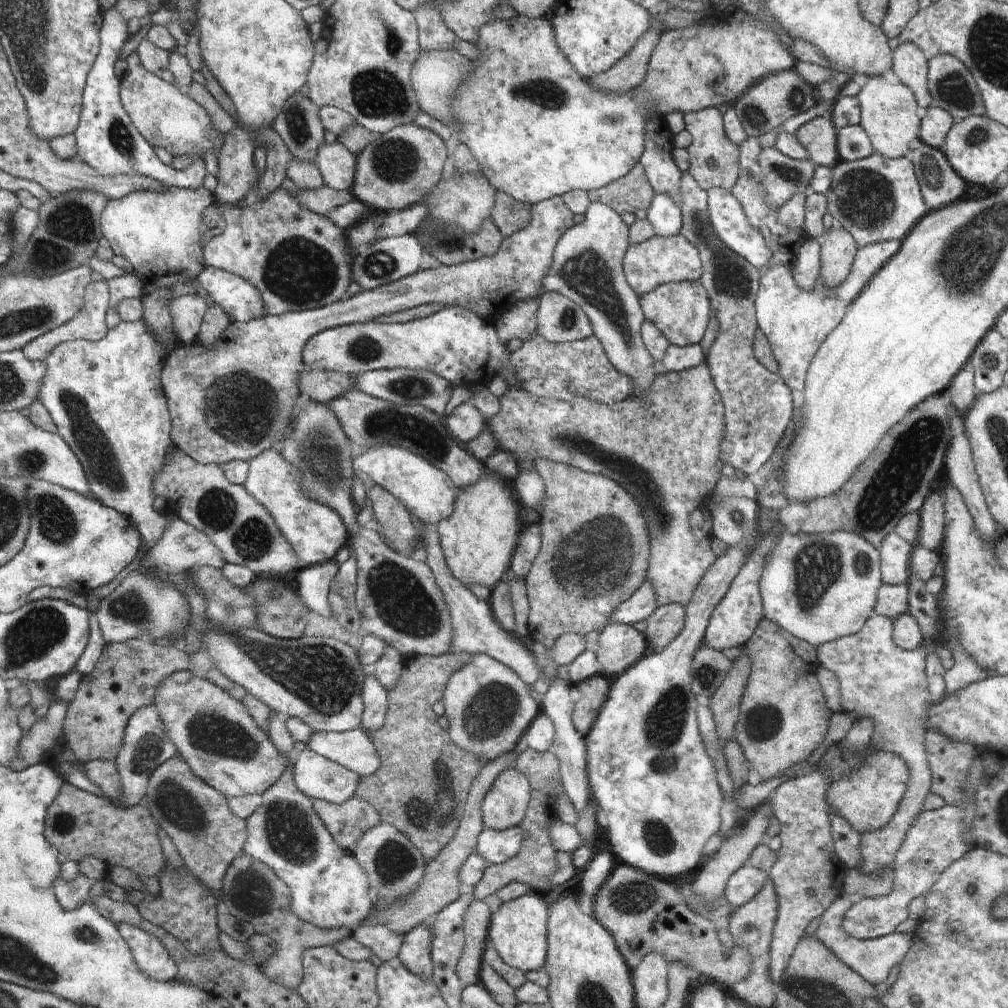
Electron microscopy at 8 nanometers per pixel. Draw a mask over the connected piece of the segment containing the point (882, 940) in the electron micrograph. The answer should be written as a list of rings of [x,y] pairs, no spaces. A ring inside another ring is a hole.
[[[841,893],[832,905],[821,916],[820,924],[816,928],[816,938],[834,954],[834,958],[838,958],[840,962],[844,962],[850,970],[854,970],[856,974],[862,976],[869,984],[874,986],[882,984],[890,976],[890,972],[897,964],[902,964],[904,956],[910,950],[913,943],[912,934],[890,934],[888,936],[879,937],[878,939],[869,939],[860,941],[851,938],[841,928],[842,918],[844,914],[853,906],[849,895]]]

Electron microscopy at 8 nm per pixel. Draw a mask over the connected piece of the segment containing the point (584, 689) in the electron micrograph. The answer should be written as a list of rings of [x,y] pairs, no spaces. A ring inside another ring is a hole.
[[[595,675],[575,686],[580,692],[580,700],[575,705],[572,723],[582,737],[586,737],[592,729],[610,686],[602,675]]]

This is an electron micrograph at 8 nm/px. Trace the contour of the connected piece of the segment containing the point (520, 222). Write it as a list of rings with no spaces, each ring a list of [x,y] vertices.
[[[504,192],[494,194],[494,206],[490,219],[503,237],[509,236],[530,224],[530,208],[527,203],[520,203]]]

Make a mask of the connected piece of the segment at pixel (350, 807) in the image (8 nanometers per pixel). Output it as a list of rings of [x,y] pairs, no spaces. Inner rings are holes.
[[[358,797],[350,798],[344,804],[328,804],[324,800],[314,800],[312,808],[337,846],[347,851],[356,848],[358,838],[372,830],[381,822],[378,812]]]

